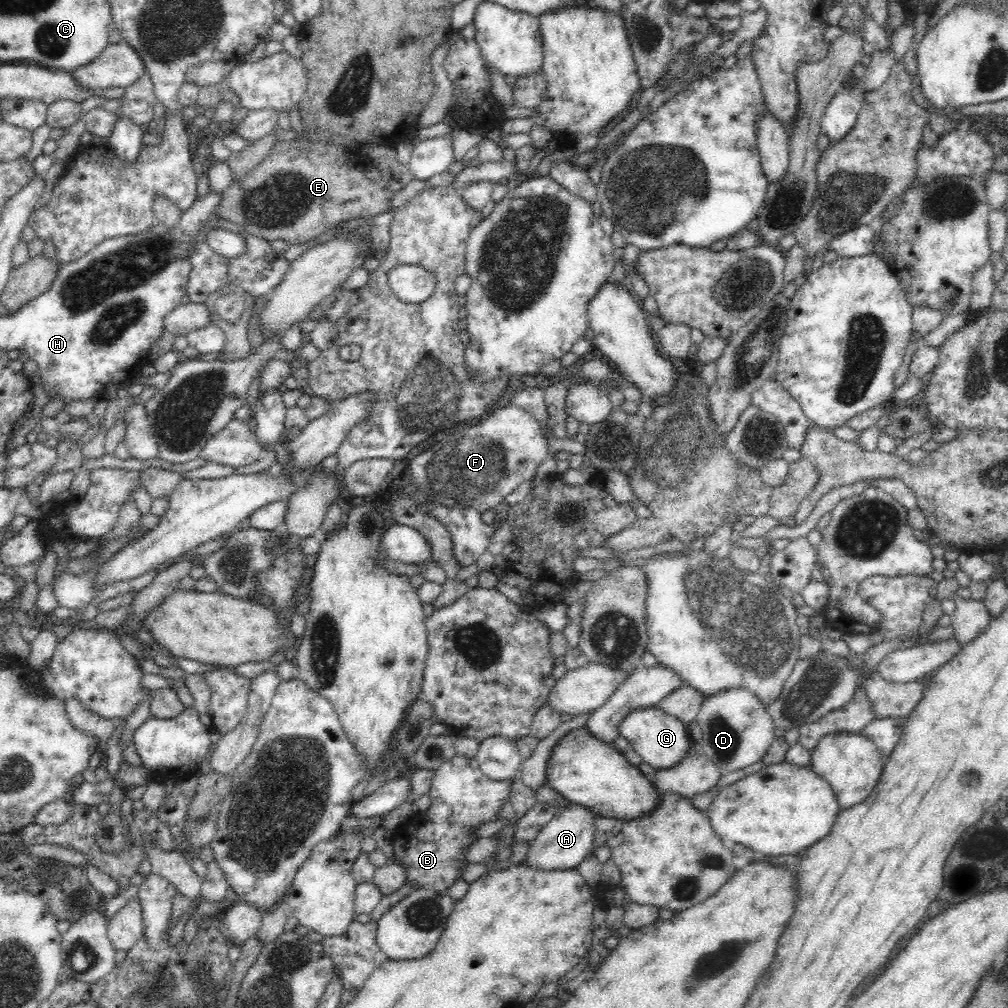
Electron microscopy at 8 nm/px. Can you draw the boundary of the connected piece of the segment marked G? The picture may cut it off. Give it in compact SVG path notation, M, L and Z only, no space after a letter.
M642 706L626 714L618 724L618 736L628 740L641 759L657 770L678 764L688 754L690 744L694 743L687 733L687 724L657 706Z

